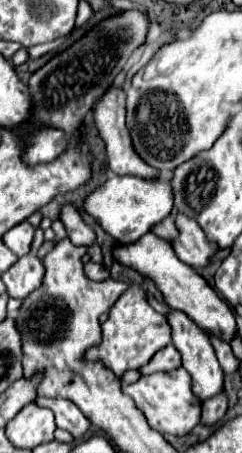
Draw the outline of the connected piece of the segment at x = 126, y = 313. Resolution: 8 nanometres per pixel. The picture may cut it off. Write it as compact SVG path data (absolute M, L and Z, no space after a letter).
M132 285L110 309L108 321L102 323L102 341L100 345L94 345L94 349L88 349L84 353L86 361L102 361L116 377L122 377L126 369L140 369L140 365L146 365L150 357L170 343L172 329L166 321L166 317L160 317L148 301L146 301L146 289L142 285Z

